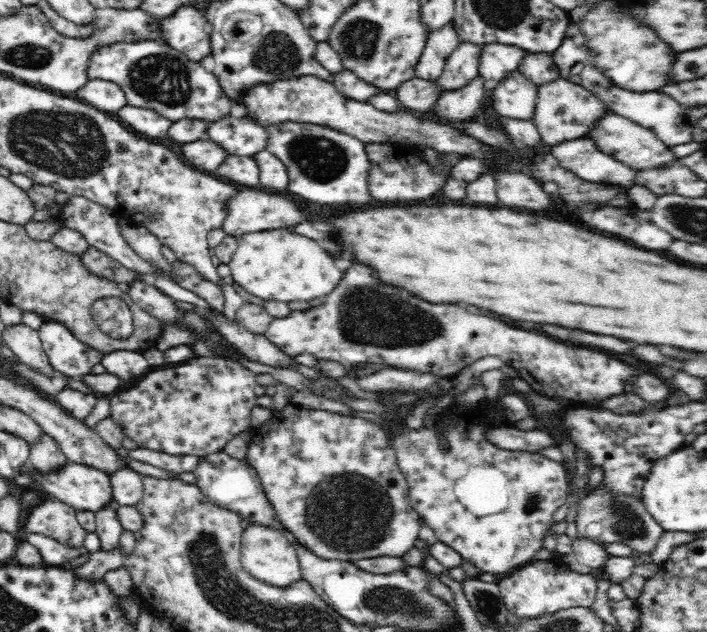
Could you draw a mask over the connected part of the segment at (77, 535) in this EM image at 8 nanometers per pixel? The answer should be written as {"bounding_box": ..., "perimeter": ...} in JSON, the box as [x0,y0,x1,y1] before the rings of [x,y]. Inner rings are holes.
{"bounding_box":[26,499,87,547],"perimeter":[[[55,499],[30,508],[26,533],[50,536],[68,547],[83,547],[87,532],[77,520],[76,510]]]}

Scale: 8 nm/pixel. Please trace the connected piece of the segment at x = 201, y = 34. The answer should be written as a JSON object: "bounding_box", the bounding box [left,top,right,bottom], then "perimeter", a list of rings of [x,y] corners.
{"bounding_box":[161,5,212,62],"perimeter":[[[195,5],[180,6],[171,16],[161,20],[161,42],[199,62],[212,55],[210,35],[204,30],[207,25],[204,12]]]}

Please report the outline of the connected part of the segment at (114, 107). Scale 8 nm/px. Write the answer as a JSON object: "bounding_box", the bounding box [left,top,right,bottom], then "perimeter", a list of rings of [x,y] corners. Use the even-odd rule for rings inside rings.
{"bounding_box":[72,79,127,112],"perimeter":[[[90,79],[86,84],[72,94],[82,102],[88,102],[104,112],[118,112],[127,106],[123,90],[115,82],[100,79]]]}

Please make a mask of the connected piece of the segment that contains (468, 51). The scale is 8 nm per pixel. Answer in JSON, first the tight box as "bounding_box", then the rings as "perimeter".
{"bounding_box":[437,41,482,92],"perimeter":[[[462,41],[454,52],[447,56],[443,73],[437,78],[440,89],[443,92],[454,92],[466,87],[475,76],[478,76],[482,56],[482,45]]]}

